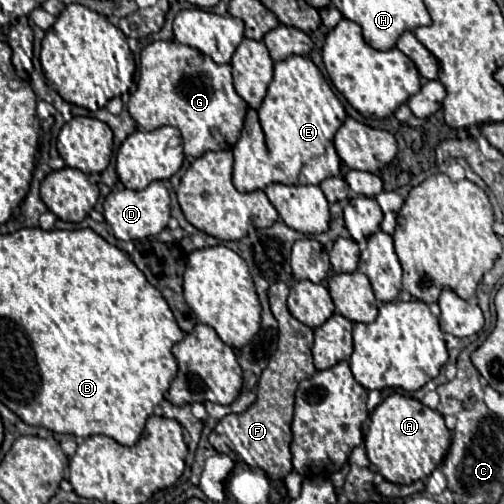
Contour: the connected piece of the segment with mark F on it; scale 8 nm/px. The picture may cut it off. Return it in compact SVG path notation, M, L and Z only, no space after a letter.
M278 281L268 289L270 309L280 325L278 349L270 357L268 367L264 369L258 381L258 399L250 405L248 411L229 414L224 417L210 433L210 443L218 453L232 457L233 461L243 461L251 467L259 467L268 473L270 479L284 479L292 473L292 417L294 417L294 393L302 379L310 379L316 373L312 363L312 343L314 331L304 323L296 321L288 307L288 285Z

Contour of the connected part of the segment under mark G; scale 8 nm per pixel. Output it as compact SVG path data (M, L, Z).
M154 41L142 51L140 81L130 95L128 111L144 131L166 125L176 127L182 133L184 153L198 159L206 151L222 151L236 145L248 105L234 91L230 65L216 65L210 57L176 41Z

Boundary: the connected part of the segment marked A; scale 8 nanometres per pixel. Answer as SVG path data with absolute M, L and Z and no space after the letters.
M394 393L388 395L372 413L372 423L364 439L366 453L370 463L378 473L390 483L410 485L412 481L424 481L436 465L444 459L446 449L450 447L450 431L444 423L444 417L422 405L418 399Z

